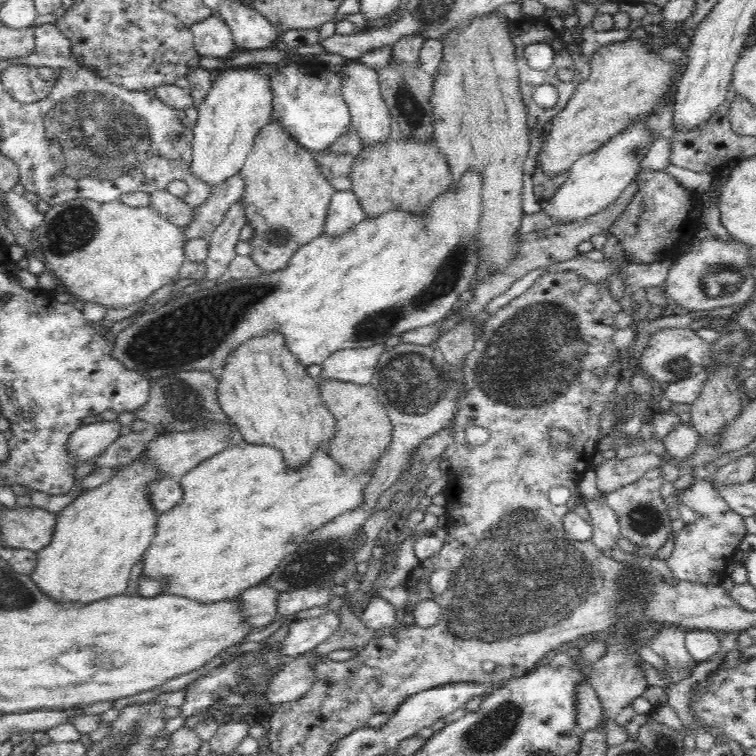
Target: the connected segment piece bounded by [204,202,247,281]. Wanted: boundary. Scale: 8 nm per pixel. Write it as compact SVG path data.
M236 202L230 206L230 210L226 212L222 224L216 227L212 232L209 241L209 253L206 257L205 280L217 280L225 278L229 275L228 266L237 255L235 251L238 235L244 224L247 224L243 204Z

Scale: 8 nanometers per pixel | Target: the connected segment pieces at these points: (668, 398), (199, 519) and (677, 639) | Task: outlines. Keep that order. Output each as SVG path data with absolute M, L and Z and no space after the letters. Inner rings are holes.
M704 367L697 375L671 382L667 385L667 389L662 396L651 397L651 402L661 403L666 401L668 404L692 404L700 396L706 376L710 376L710 371Z
M241 440L233 446L220 451L214 456L210 456L206 460L203 460L198 466L194 467L186 475L182 476L182 491L184 491L184 498L180 500L180 504L176 504L176 507L168 512L164 512L164 515L158 516L158 524L156 524L156 536L150 544L150 548L146 550L144 556L142 556L142 570L145 576L158 580L158 578L165 578L165 584L167 587L163 588L164 594L173 594L174 596L187 596L192 600L207 604L220 601L230 600L236 598L239 594L242 594L248 588L252 588L258 584L261 584L263 580L272 574L278 563L284 560L288 554L292 554L294 550L298 550L302 543L306 543L308 536L312 536L312 531L316 529L324 528L324 524L328 522L334 522L340 514L346 514L346 512L352 512L356 508L360 508L364 504L364 488L372 482L374 474L364 474L356 476L350 474L342 474L344 470L328 456L328 450L318 450L316 456L312 458L312 462L308 466L304 466L302 470L288 471L285 468L285 462L283 454L266 444L248 444L246 441Z
M666 624L664 628L658 629L648 644L671 668L686 669L694 666L694 662L698 664L685 649L685 630L678 626L673 628Z

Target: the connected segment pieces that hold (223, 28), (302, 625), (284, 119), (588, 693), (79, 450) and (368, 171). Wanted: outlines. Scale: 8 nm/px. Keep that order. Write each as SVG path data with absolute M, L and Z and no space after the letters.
M216 14L189 28L193 33L195 48L201 56L222 59L232 50L238 49L231 29Z
M338 611L325 613L318 618L292 620L290 630L279 646L279 654L291 659L308 653L338 630L340 624Z
M305 62L291 63L278 74L270 74L273 118L285 132L309 152L323 152L351 128L351 112L342 94L343 74L322 68L308 68Z
M582 681L577 686L575 700L577 700L575 718L577 718L580 730L584 732L588 729L595 729L603 723L603 708L595 690L586 681Z
M116 420L82 425L68 437L67 452L77 460L77 464L84 464L102 454L120 436L121 426Z
M388 138L376 147L364 149L355 157L351 181L351 191L359 198L367 218L376 218L398 208L420 216L420 212L428 212L432 202L448 192L453 184L446 157L430 139L394 141Z

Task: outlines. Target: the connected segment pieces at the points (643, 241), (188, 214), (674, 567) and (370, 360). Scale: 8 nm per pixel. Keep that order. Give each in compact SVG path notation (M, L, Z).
M642 169L635 181L639 189L608 230L618 238L627 262L650 264L662 260L669 243L678 242L680 234L692 228L690 224L700 223L702 205L696 192L686 189L668 172Z
M158 190L149 195L151 207L162 214L163 218L170 220L172 224L185 227L191 221L193 207L188 206L183 198L175 196L167 190Z
M699 476L692 486L685 486L678 495L679 502L698 512L700 521L686 524L675 538L674 550L667 566L678 581L690 581L704 585L716 585L727 574L727 563L734 559L746 533L745 518L733 512L730 506L705 476Z
M384 343L368 348L346 348L333 352L322 362L321 373L315 378L320 385L326 380L342 380L354 384L368 384L375 373L380 355L386 352Z

